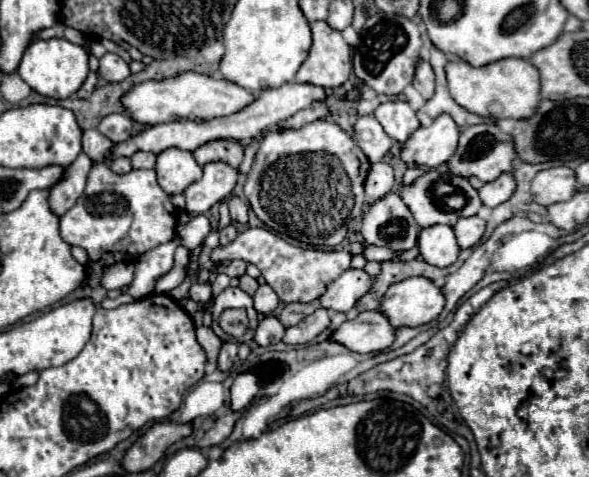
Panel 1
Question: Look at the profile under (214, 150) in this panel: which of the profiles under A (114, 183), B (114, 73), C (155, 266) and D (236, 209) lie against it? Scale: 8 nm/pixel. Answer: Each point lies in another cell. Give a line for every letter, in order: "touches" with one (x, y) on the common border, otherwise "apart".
A: apart
B: apart
C: apart
D: apart

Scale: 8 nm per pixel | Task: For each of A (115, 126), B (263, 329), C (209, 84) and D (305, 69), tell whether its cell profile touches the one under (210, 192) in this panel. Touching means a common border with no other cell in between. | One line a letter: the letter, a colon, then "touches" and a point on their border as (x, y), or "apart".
A: apart
B: apart
C: apart
D: apart

